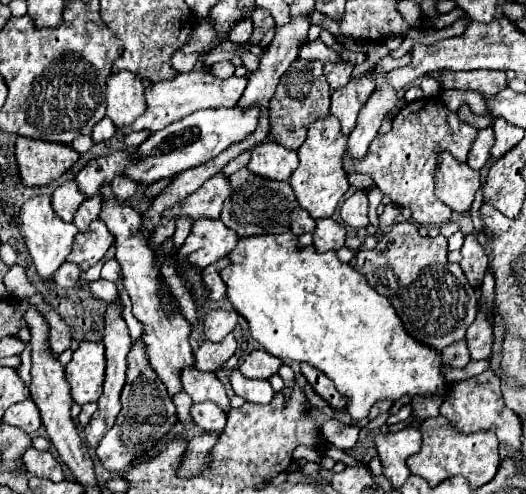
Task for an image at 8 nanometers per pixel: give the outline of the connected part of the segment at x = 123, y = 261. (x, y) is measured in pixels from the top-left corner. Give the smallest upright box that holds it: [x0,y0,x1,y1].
[100,185,194,397]

